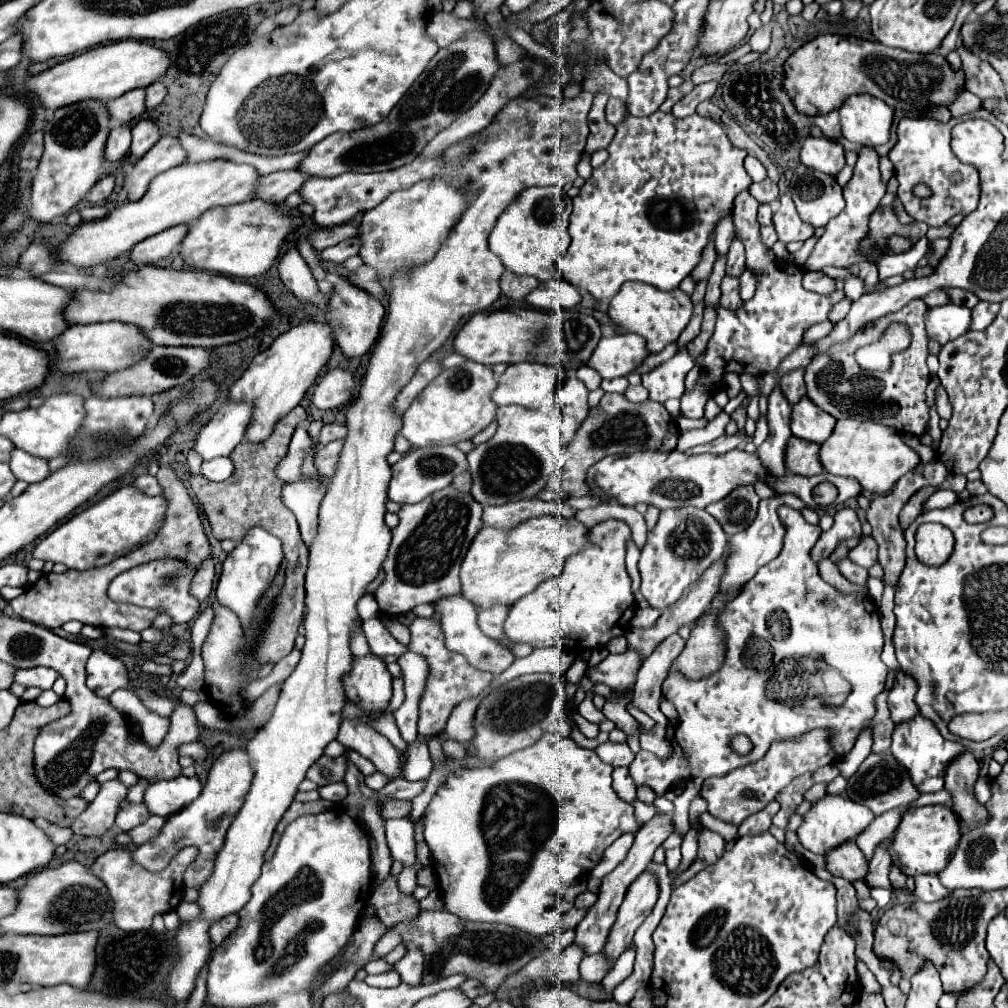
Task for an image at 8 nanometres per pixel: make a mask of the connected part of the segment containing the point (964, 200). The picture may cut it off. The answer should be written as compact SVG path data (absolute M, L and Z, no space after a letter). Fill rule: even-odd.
M901 118L897 124L897 144L889 152L889 160L895 166L895 176L899 180L897 196L911 218L923 218L929 226L943 226L955 214L967 216L977 208L979 202L979 176L971 164L963 164L951 152L949 138L955 124L963 118L951 118L949 122L939 122L935 118ZM917 184L925 184L931 190L929 198L919 198L913 194Z

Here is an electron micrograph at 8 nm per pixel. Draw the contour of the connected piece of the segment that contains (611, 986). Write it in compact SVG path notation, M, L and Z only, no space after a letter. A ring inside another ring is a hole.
M625 950L619 958L617 958L617 962L615 962L615 966L611 968L611 972L603 978L603 988L605 988L605 992L607 992L607 996L613 996L613 990L615 990L615 986L619 986L631 972L633 972L633 960L635 960L635 952L633 950Z

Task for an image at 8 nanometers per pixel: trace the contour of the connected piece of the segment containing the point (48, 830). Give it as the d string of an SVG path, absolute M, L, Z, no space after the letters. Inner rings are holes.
M37 818L35 824L37 824L37 826L39 826L39 828L53 840L55 846L59 846L59 844L67 844L67 842L71 840L71 836L73 836L73 830L71 830L71 828L57 826L57 824L53 824L53 822L45 820L45 818Z

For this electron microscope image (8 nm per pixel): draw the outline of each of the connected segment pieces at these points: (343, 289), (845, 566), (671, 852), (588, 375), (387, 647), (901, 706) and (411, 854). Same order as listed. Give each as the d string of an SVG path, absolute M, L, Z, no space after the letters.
M343 278L335 284L333 296L331 296L329 322L335 326L337 344L339 344L341 352L345 354L345 358L361 358L361 356L369 354L371 346L375 344L375 340L379 336L383 316L385 316L385 308L379 300L367 296L363 290L359 290L357 286L349 284Z
M841 560L837 564L839 572L851 582L851 584L857 584L857 586L867 586L867 578L869 578L869 572L857 564L853 564L851 560Z
M673 848L666 850L665 864L668 868L669 873L675 871L679 866L682 859L679 848Z
M581 366L577 368L577 374L575 374L579 380L581 380L589 391L596 390L600 388L602 378L597 372L589 370L587 366Z
M381 618L363 620L363 632L365 632L365 638L367 638L367 642L371 646L371 652L375 656L385 656L385 654L403 656L409 650L407 646L403 646L401 642L397 642L391 636L391 632L385 628Z
M899 668L895 670L895 682L889 690L889 708L891 720L897 724L901 720L911 720L917 714L917 704L913 702L917 694L917 680L913 676L905 676Z
M407 818L387 820L385 830L387 830L387 844L391 850L391 856L399 860L403 866L415 866L417 856L415 856L413 822Z

